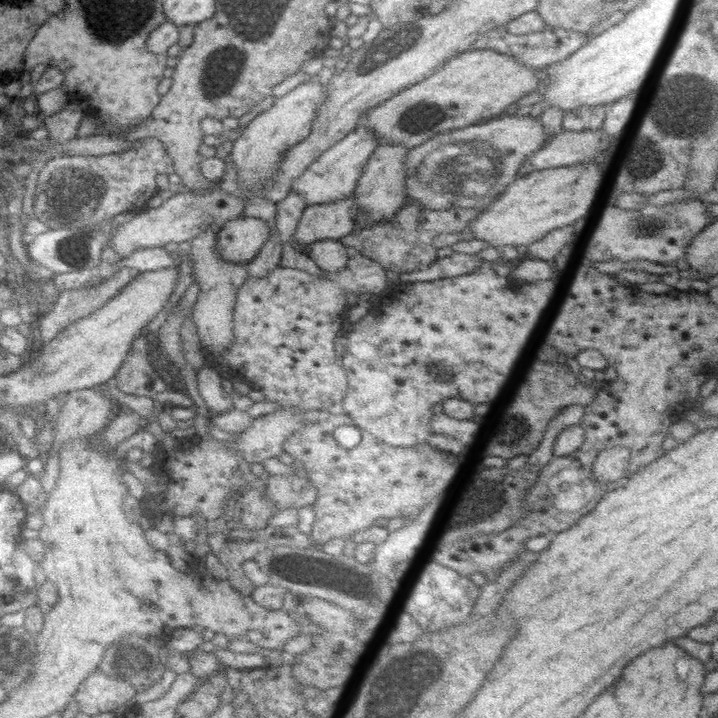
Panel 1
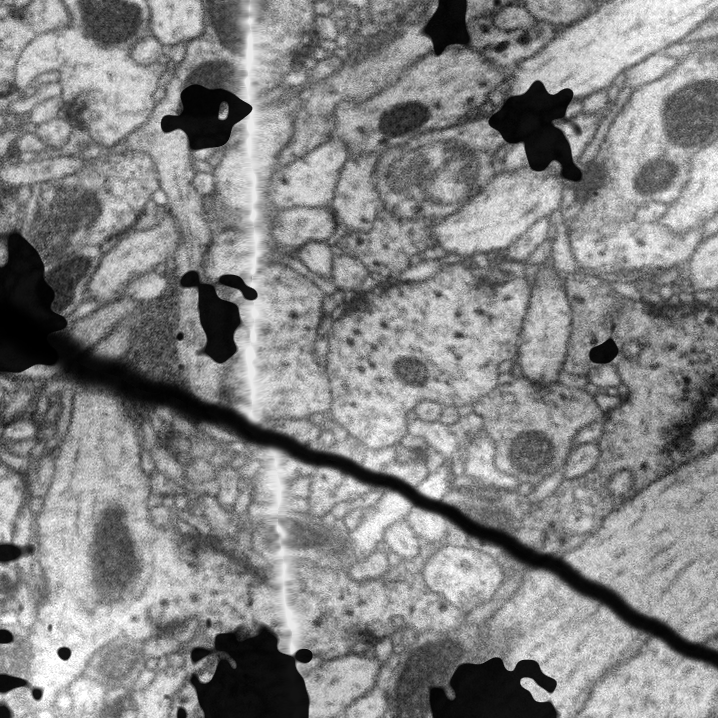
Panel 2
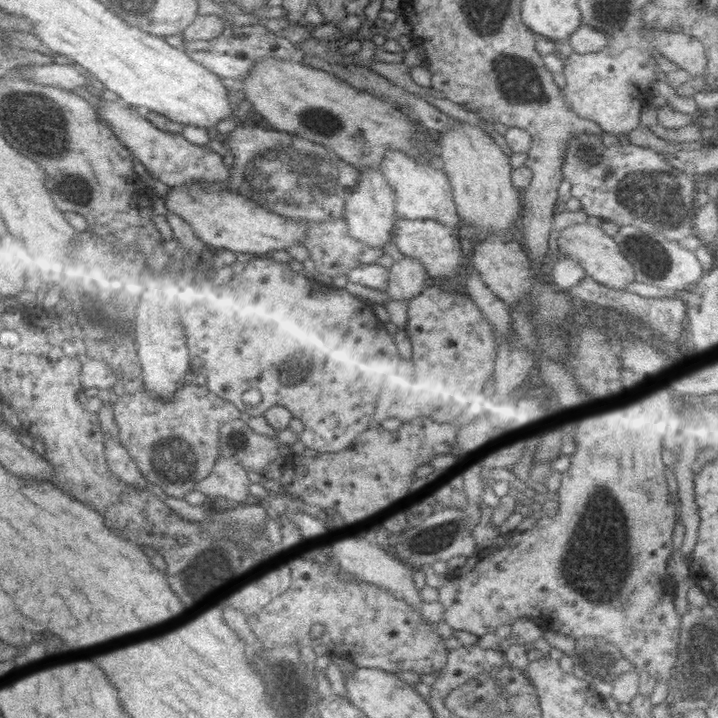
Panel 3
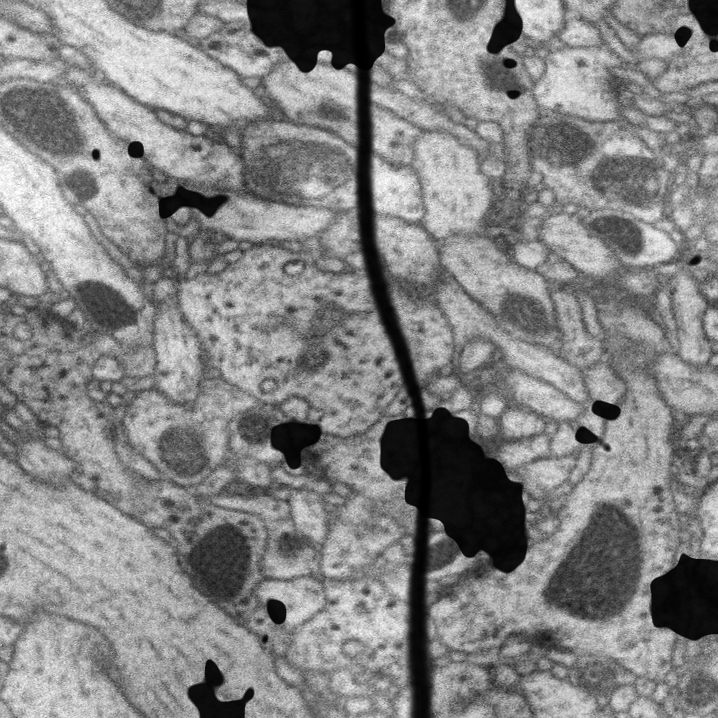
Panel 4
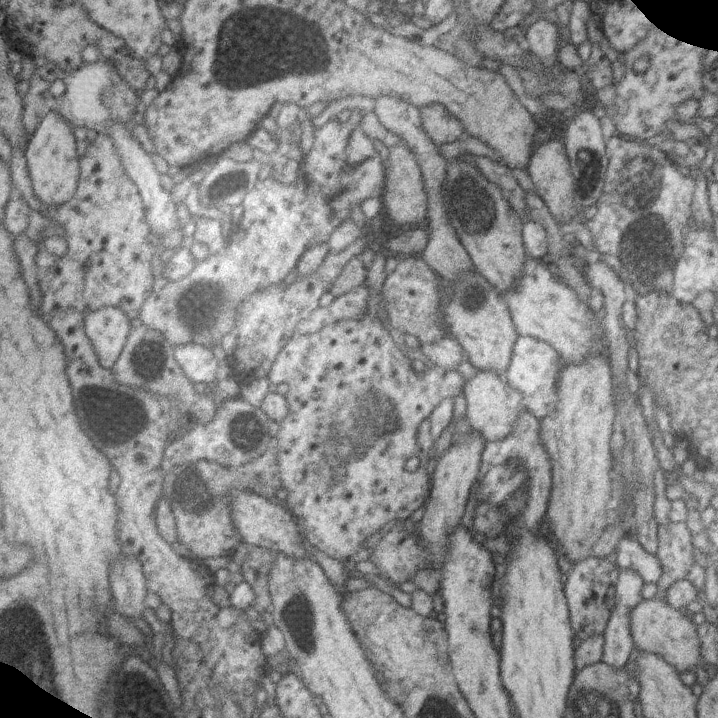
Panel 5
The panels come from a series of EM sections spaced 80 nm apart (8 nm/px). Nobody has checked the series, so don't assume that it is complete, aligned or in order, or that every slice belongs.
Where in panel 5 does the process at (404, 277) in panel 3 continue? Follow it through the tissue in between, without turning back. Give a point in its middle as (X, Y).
(446, 355)

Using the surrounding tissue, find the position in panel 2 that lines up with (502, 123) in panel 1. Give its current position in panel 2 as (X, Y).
(483, 120)

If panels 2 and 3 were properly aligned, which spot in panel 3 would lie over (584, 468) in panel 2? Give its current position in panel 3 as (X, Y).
(123, 471)

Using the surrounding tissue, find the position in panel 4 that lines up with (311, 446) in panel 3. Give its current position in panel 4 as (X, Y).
(329, 432)

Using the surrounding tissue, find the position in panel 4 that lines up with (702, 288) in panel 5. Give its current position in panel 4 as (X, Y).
(549, 75)

